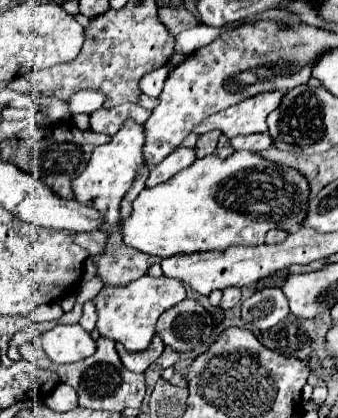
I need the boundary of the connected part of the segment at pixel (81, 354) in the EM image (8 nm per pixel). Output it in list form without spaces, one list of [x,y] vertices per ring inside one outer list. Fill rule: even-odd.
[[[56,325],[54,329],[42,333],[40,347],[54,363],[76,363],[90,357],[96,351],[96,343],[84,327],[76,325]]]

